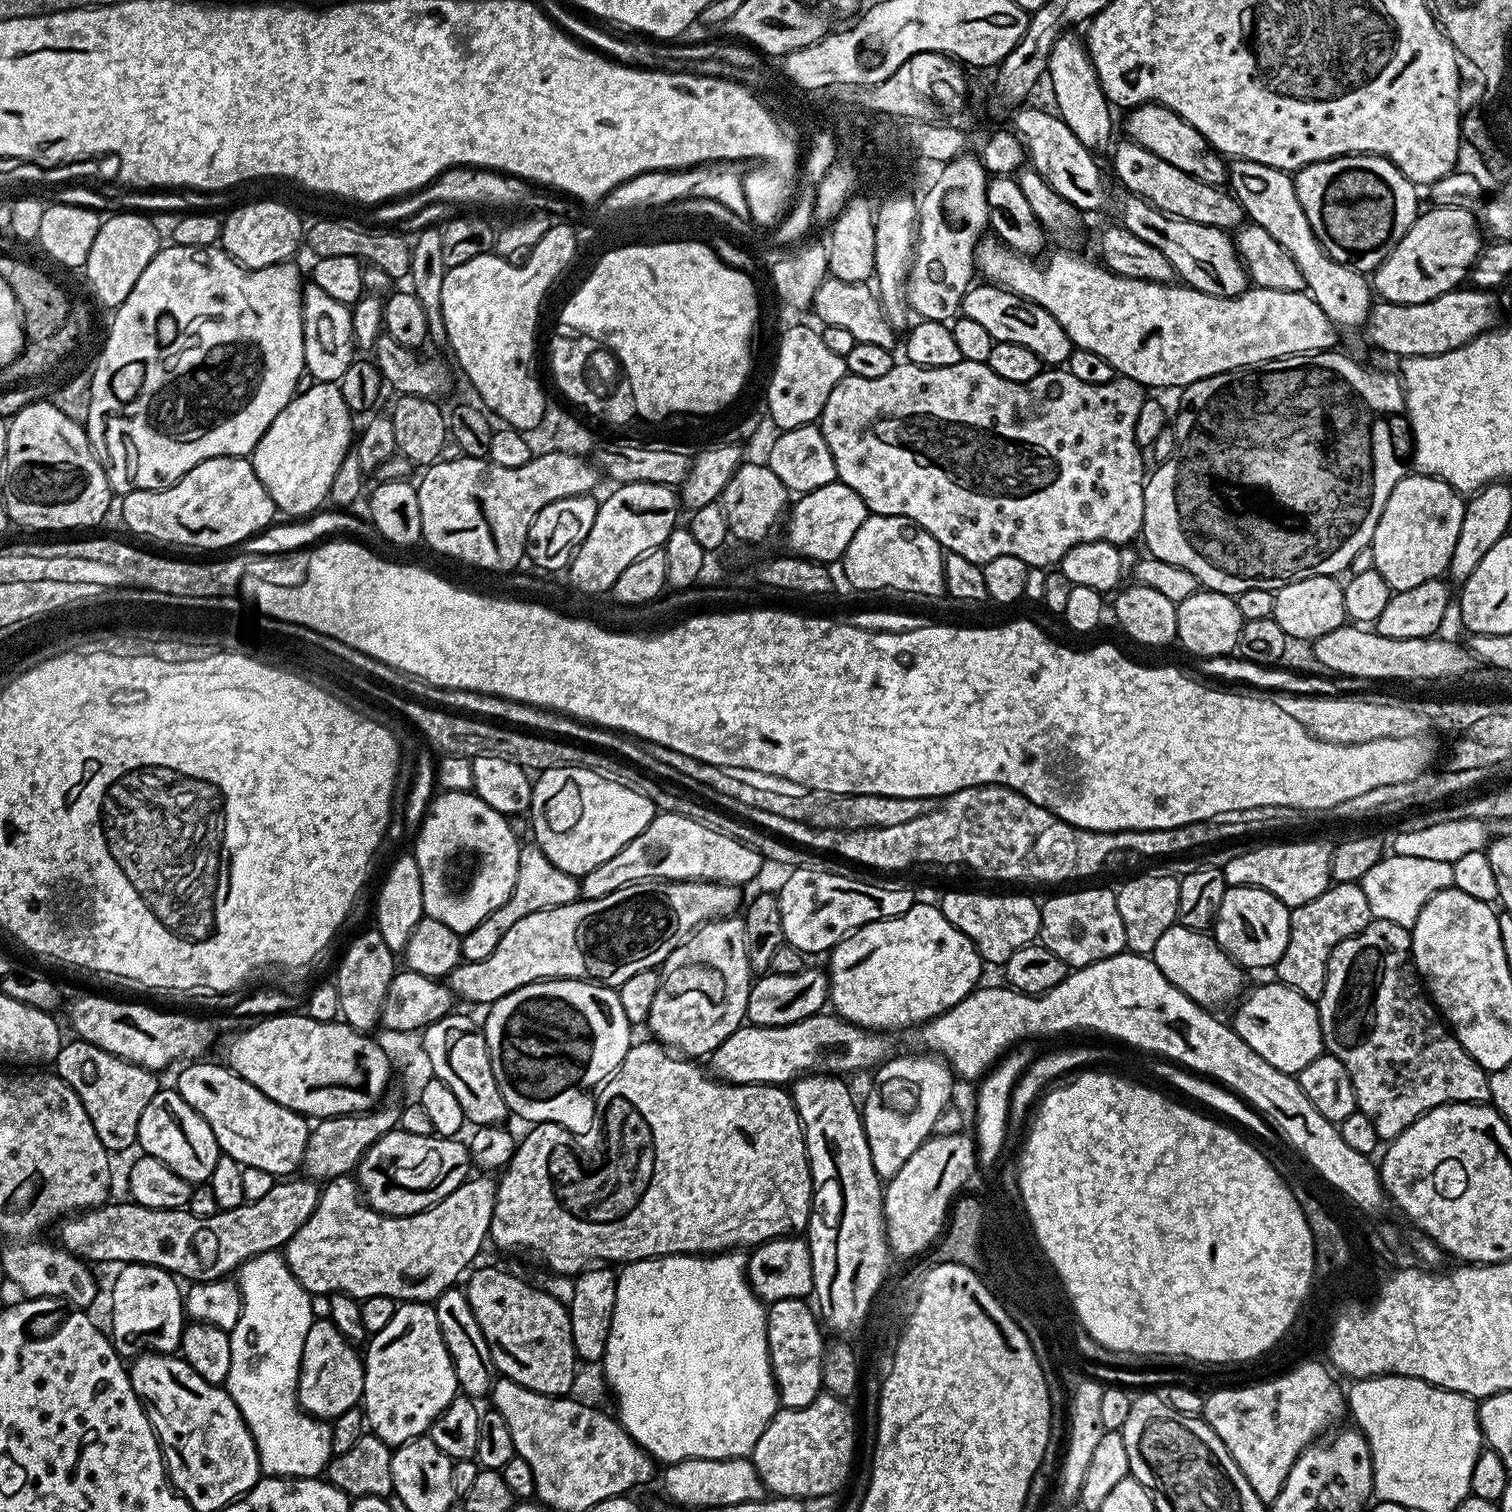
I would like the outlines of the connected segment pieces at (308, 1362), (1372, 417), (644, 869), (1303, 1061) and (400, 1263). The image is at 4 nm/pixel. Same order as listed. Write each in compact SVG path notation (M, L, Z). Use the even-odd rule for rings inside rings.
M313 1319L306 1334L304 1353L300 1363L300 1380L296 1383L299 1407L309 1417L331 1422L357 1407L364 1398L364 1361L352 1341L346 1339L329 1319Z
M1329 350L1327 352L1313 352L1306 356L1287 356L1286 358L1271 360L1265 364L1255 364L1253 368L1239 368L1226 374L1214 374L1210 378L1202 378L1198 382L1189 384L1187 388L1179 393L1179 396L1180 409L1177 410L1176 416L1174 412L1176 449L1172 457L1157 463L1155 465L1156 469L1153 472L1151 469L1150 475L1147 477L1144 485L1144 530L1142 541L1144 540L1144 544L1148 547L1147 551L1150 555L1162 562L1170 562L1170 566L1182 566L1182 570L1190 570L1190 574L1194 574L1194 578L1198 578L1198 582L1207 591L1221 592L1235 598L1241 596L1246 590L1270 590L1271 592L1275 592L1283 584L1289 584L1302 578L1334 576L1343 567L1351 567L1354 562L1354 554L1365 551L1371 545L1374 538L1374 526L1378 526L1378 518L1382 518L1382 510L1386 506L1386 498L1390 498L1390 490L1394 490L1394 486L1398 486L1400 479L1406 475L1406 468L1400 465L1400 460L1396 457L1396 444L1392 441L1392 415L1395 412L1403 413L1405 411L1404 386L1399 375L1392 373L1391 376L1388 372L1375 372L1374 369L1367 368L1366 365L1359 364L1358 361L1351 360L1348 356L1343 356L1340 350Z
M660 812L634 838L634 842L626 842L614 858L602 862L602 866L597 866L595 870L590 870L580 880L580 895L583 899L593 900L594 898L606 898L606 894L614 894L622 886L637 884L643 880L711 880L714 884L734 884L745 886L760 872L760 867L765 867L766 861L759 852L750 846L738 842L738 838L730 838L718 830L710 830L710 826L702 826L702 822L694 822L694 818L686 818L682 814L673 812Z
M1279 982L1271 983L1258 985L1252 993L1249 991L1235 1005L1237 1008L1234 1027L1242 1042L1246 1042L1246 1046L1250 1046L1254 1054L1266 1058L1266 1062L1270 1062L1274 1070L1282 1070L1288 1076L1296 1076L1306 1070L1306 1066L1310 1066L1314 1058L1325 1055L1320 1010L1313 1001L1298 994L1298 990Z
M351 1175L327 1181L314 1214L283 1249L282 1255L288 1262L288 1269L311 1295L345 1292L359 1301L371 1296L388 1296L397 1302L435 1302L447 1288L459 1281L456 1279L460 1275L463 1277L469 1271L468 1263L479 1254L484 1240L486 1244L489 1239L497 1181L488 1177L491 1175L480 1175L484 1176L473 1175L465 1180L458 1190L434 1207L409 1216L384 1216L369 1208L362 1199L357 1181Z

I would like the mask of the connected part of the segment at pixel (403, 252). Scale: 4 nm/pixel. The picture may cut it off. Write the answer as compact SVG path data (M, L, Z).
M324 216L321 220L309 223L306 228L306 248L313 252L313 257L319 258L354 258L365 265L372 265L378 270L385 271L393 282L403 281L410 270L412 244L404 236L392 232L396 230L380 230L363 228L352 220L335 220L332 216Z

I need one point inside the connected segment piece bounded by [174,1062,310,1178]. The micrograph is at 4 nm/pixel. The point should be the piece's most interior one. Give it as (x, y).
(255, 1131)

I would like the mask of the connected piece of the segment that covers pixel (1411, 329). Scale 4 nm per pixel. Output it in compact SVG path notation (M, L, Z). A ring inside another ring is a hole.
M1461 286L1430 302L1392 304L1389 300L1373 303L1368 312L1366 329L1372 344L1395 358L1405 356L1437 356L1470 343L1483 332L1501 323L1500 304L1492 290Z

